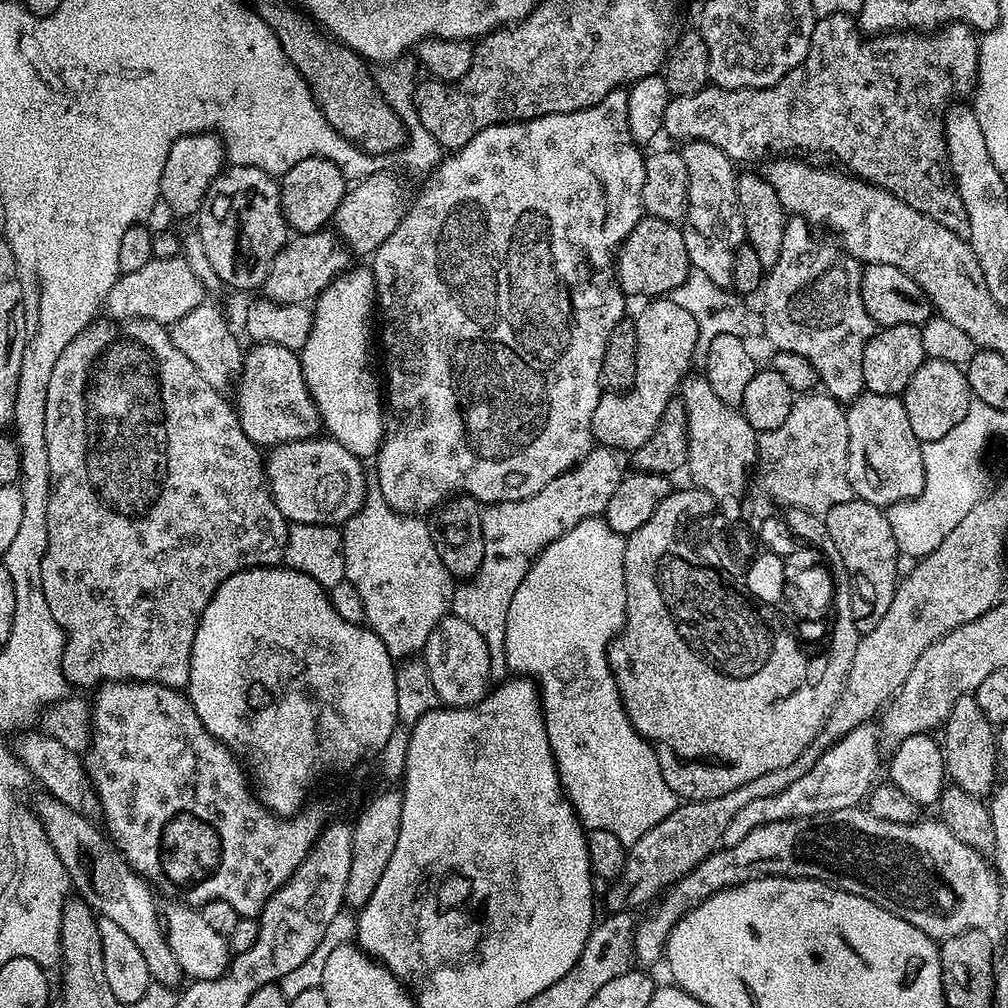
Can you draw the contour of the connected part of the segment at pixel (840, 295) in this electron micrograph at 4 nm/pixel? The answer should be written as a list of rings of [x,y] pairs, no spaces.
[[[789,219],[786,234],[782,234],[782,254],[778,254],[778,262],[767,269],[762,285],[764,336],[773,344],[771,347],[775,351],[802,354],[802,358],[816,367],[817,377],[844,376],[848,372],[848,352],[858,354],[866,350],[874,325],[866,314],[866,306],[862,306],[860,261],[844,251],[835,239],[819,236],[816,232],[819,231],[814,230],[806,220]]]

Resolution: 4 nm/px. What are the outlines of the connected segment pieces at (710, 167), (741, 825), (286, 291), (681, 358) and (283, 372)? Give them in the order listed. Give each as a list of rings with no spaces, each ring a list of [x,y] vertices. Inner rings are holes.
[[[701,140],[687,141],[682,155],[688,167],[688,211],[682,221],[686,254],[695,271],[706,274],[715,286],[731,289],[734,258],[746,242],[736,189],[737,165],[718,146]]]
[[[869,722],[850,730],[850,734],[826,749],[822,758],[818,758],[818,762],[814,762],[814,766],[810,766],[810,770],[806,770],[806,774],[802,774],[798,782],[790,782],[790,786],[786,786],[786,790],[782,790],[780,794],[758,798],[744,809],[738,810],[738,815],[732,819],[730,826],[726,826],[723,847],[729,848],[742,842],[742,838],[746,838],[750,830],[763,824],[800,820],[803,816],[825,816],[838,810],[857,807],[877,783],[876,771],[879,768],[881,771],[882,768],[880,752],[882,753],[882,741],[875,723]]]
[[[332,230],[305,232],[289,239],[283,250],[272,259],[270,270],[262,285],[267,299],[276,304],[307,305],[315,301],[320,291],[349,267],[350,253],[339,236]]]
[[[652,298],[635,317],[638,330],[638,374],[634,386],[626,392],[605,391],[601,395],[592,419],[593,437],[611,450],[642,446],[660,425],[666,406],[677,395],[682,381],[689,375],[695,343],[698,342],[698,322],[694,315],[682,310],[671,298]]]
[[[256,342],[251,347],[242,356],[242,375],[235,385],[234,399],[236,417],[246,438],[257,446],[313,439],[319,433],[316,431],[322,428],[320,411],[304,381],[299,355],[293,349],[277,344]]]

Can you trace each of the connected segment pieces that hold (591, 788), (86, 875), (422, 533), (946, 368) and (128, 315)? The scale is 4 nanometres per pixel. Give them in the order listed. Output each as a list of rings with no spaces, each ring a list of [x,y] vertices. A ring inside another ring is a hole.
[[[591,518],[580,520],[574,530],[566,530],[562,538],[550,542],[536,555],[535,562],[530,566],[526,578],[514,590],[514,598],[510,598],[510,614],[506,614],[506,662],[513,673],[524,678],[531,678],[538,685],[540,706],[544,709],[544,729],[546,738],[550,742],[552,761],[556,764],[556,773],[560,775],[560,787],[564,795],[576,811],[576,817],[580,819],[585,829],[597,828],[598,830],[610,830],[610,834],[618,837],[618,842],[631,846],[646,834],[646,830],[654,830],[666,814],[670,814],[678,807],[678,797],[674,790],[666,782],[662,774],[660,757],[657,749],[630,722],[626,714],[624,704],[620,701],[620,691],[616,680],[612,677],[612,668],[608,665],[608,645],[612,643],[617,632],[624,627],[624,615],[626,614],[626,578],[624,577],[624,545],[625,537],[620,536],[603,518]]]
[[[41,796],[41,800],[34,804],[36,819],[44,827],[46,838],[54,848],[54,854],[58,854],[58,862],[62,862],[74,892],[76,888],[75,895],[93,913],[115,922],[131,938],[134,946],[138,946],[142,958],[146,958],[148,973],[155,983],[176,986],[182,980],[182,973],[164,938],[162,916],[158,908],[156,912],[156,902],[152,898],[153,889],[133,872],[124,857],[110,843],[109,837],[99,827],[96,829],[89,817],[70,810],[70,806],[55,800],[53,796]]]
[[[374,486],[365,493],[363,505],[341,529],[345,581],[355,586],[362,600],[367,627],[378,634],[396,660],[411,657],[423,649],[437,622],[449,613],[456,585],[455,578],[438,554],[431,527],[428,528],[422,520],[425,519],[394,511],[382,498],[379,488]]]
[[[927,358],[922,366],[918,366],[914,378],[910,378],[902,393],[906,418],[910,418],[910,430],[914,430],[914,434],[922,442],[934,442],[954,430],[954,426],[958,426],[958,422],[966,418],[966,410],[970,410],[973,398],[968,385],[968,373],[961,365]]]
[[[183,255],[174,258],[158,258],[146,262],[142,270],[125,272],[114,282],[108,291],[107,315],[113,321],[152,320],[156,324],[170,326],[182,314],[190,314],[194,306],[205,303],[206,289],[194,276],[194,270],[184,260]]]

